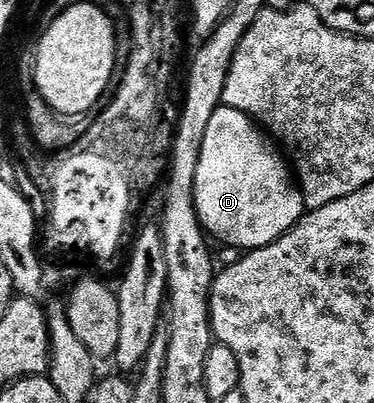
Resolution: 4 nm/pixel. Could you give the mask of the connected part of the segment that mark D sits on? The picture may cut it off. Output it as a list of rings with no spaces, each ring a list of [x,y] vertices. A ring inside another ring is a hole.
[[[221,107],[214,111],[214,115],[210,115],[206,135],[200,144],[196,172],[196,210],[200,216],[200,224],[213,238],[216,236],[220,243],[235,245],[245,251],[273,245],[290,232],[306,212],[304,197],[290,172],[289,162],[283,156],[280,158],[274,150],[268,149],[263,136],[265,134],[251,117],[237,109]]]

